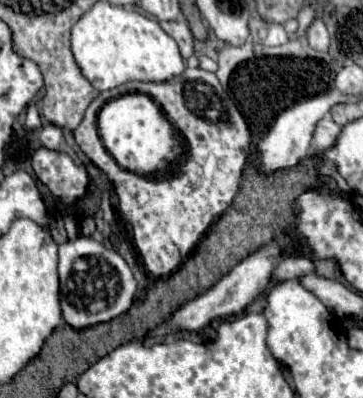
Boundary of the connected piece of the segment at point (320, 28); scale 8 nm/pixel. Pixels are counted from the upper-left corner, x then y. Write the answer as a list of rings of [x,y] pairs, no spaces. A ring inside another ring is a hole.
[[[315,19],[307,29],[307,43],[317,51],[329,49],[329,31],[321,19]]]

